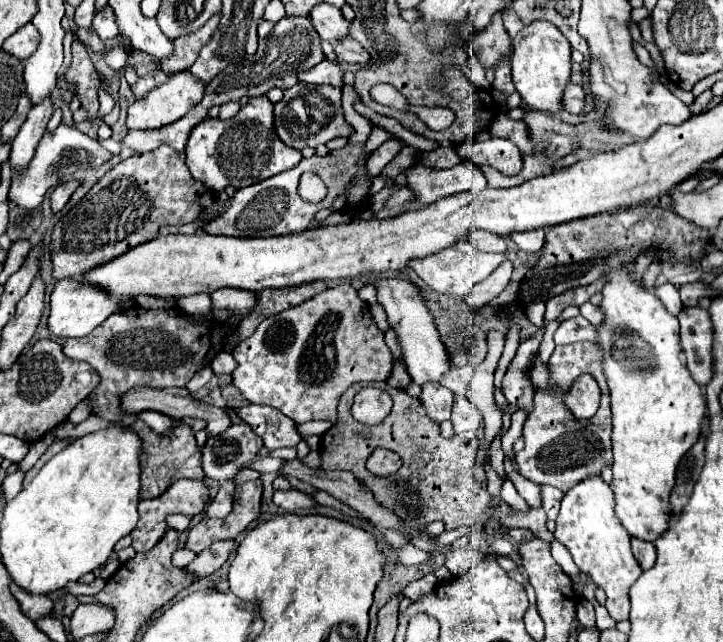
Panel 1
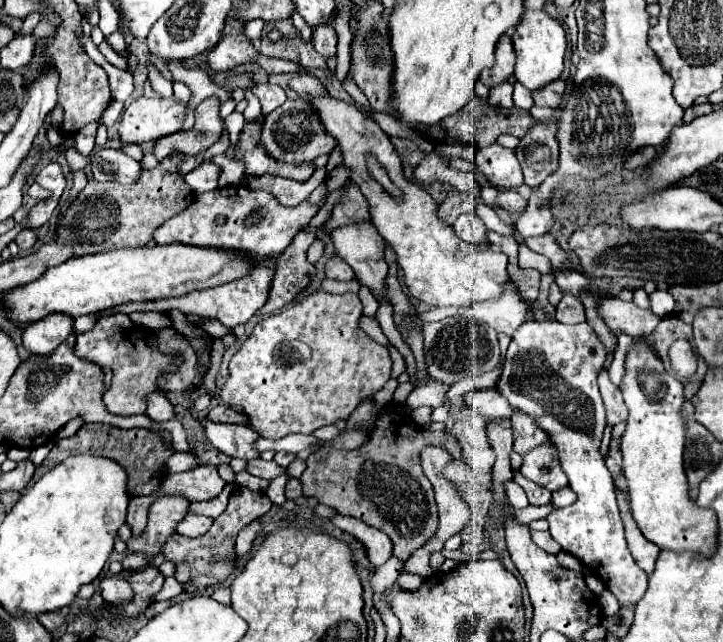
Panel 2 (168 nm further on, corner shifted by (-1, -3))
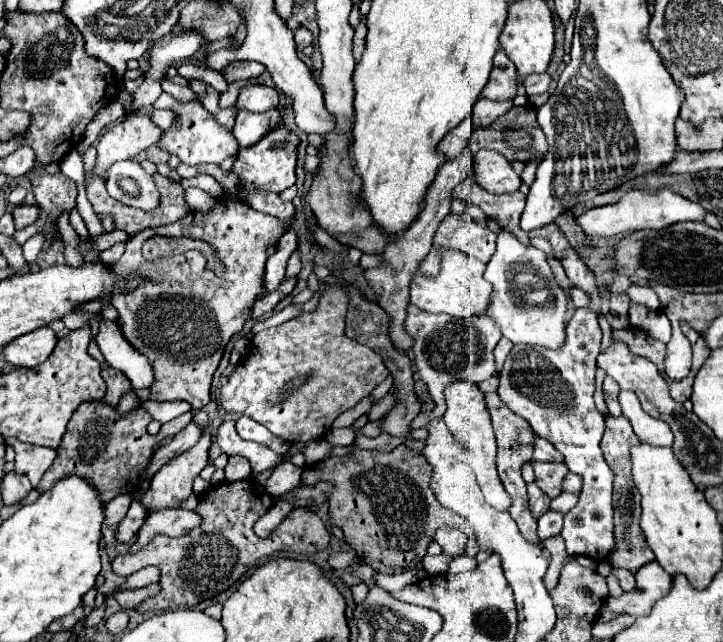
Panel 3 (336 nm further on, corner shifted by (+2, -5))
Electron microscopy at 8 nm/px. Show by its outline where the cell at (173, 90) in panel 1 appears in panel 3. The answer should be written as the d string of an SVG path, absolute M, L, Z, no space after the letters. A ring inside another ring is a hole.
M120 91L118 97L116 97L116 101L122 105L126 117L124 117L118 125L110 127L110 129L102 135L102 139L98 141L98 145L96 145L96 149L98 149L98 161L96 161L94 171L96 171L100 177L106 177L106 169L108 169L112 163L124 161L124 159L132 159L132 157L138 155L140 151L144 151L144 149L156 145L156 143L160 141L162 133L164 133L164 131L152 121L152 117L150 117L148 113L140 113L140 111L132 105L134 99L130 97L130 91Z

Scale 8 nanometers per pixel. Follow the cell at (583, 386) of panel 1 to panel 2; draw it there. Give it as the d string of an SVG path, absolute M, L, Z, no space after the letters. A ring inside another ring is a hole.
M531 321L515 331L497 389L515 411L531 415L549 435L559 451L569 487L577 493L577 501L571 507L555 509L547 517L553 539L585 567L595 569L597 577L601 577L621 605L629 605L637 603L647 591L647 575L639 569L627 547L615 485L599 451L607 425L597 387L603 361L605 347L587 323L565 325L559 321Z

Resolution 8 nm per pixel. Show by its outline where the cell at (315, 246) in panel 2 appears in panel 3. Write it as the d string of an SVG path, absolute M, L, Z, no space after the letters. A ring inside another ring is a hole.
M295 250L287 262L285 277L287 278L296 277L300 273L301 268L302 268L301 255L298 252L298 250Z

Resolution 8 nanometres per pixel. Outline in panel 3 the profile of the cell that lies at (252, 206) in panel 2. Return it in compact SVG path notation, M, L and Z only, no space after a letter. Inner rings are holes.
M218 197L210 211L190 211L172 225L150 229L128 239L126 253L112 265L112 269L128 275L144 273L144 277L152 277L152 281L132 293L112 297L112 305L118 309L124 337L152 361L152 401L188 401L194 405L192 409L202 409L210 401L212 375L222 359L224 347L230 337L242 329L254 301L260 299L260 277L264 275L264 263L268 259L266 251L268 247L278 245L284 229L288 229L294 219L296 217L280 221L238 199ZM152 235L182 235L212 243L226 265L226 273L216 277L206 267L206 257L200 251L186 251L156 261L144 259L142 245Z

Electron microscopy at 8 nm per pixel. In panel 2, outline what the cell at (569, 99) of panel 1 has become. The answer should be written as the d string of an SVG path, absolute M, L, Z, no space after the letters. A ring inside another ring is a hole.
M557 79L555 83L549 83L547 87L541 87L539 91L535 91L533 101L537 107L559 107L563 91L565 91L565 81Z

